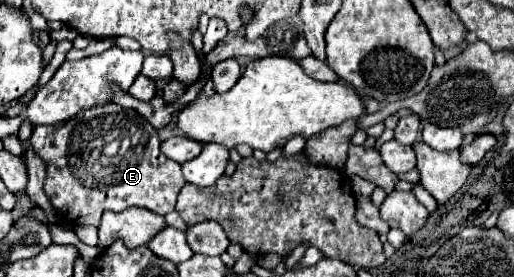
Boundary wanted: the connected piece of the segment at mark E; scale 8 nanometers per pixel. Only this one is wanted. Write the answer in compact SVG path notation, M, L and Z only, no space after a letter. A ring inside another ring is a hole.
M117 104L81 110L81 118L73 116L59 124L33 126L29 142L35 154L47 164L45 194L51 204L75 224L99 226L105 210L125 210L129 206L167 214L175 210L177 194L185 184L181 166L167 160L167 156L159 150L161 142L157 138L157 130L135 110L127 110ZM127 128L129 152L121 152L117 156L103 154L103 148L115 138L121 140Z

